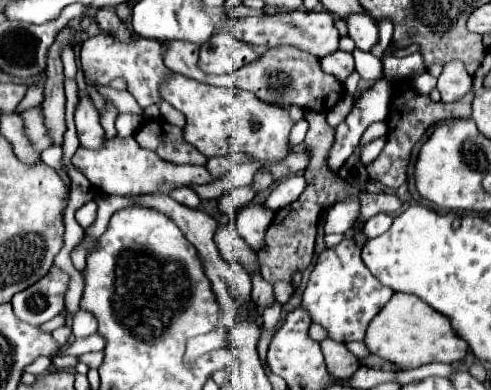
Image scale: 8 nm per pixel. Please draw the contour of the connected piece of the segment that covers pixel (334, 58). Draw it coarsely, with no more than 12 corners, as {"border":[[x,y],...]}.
{"border":[[334,51],[320,59],[322,71],[340,81],[354,71],[354,57]]}

